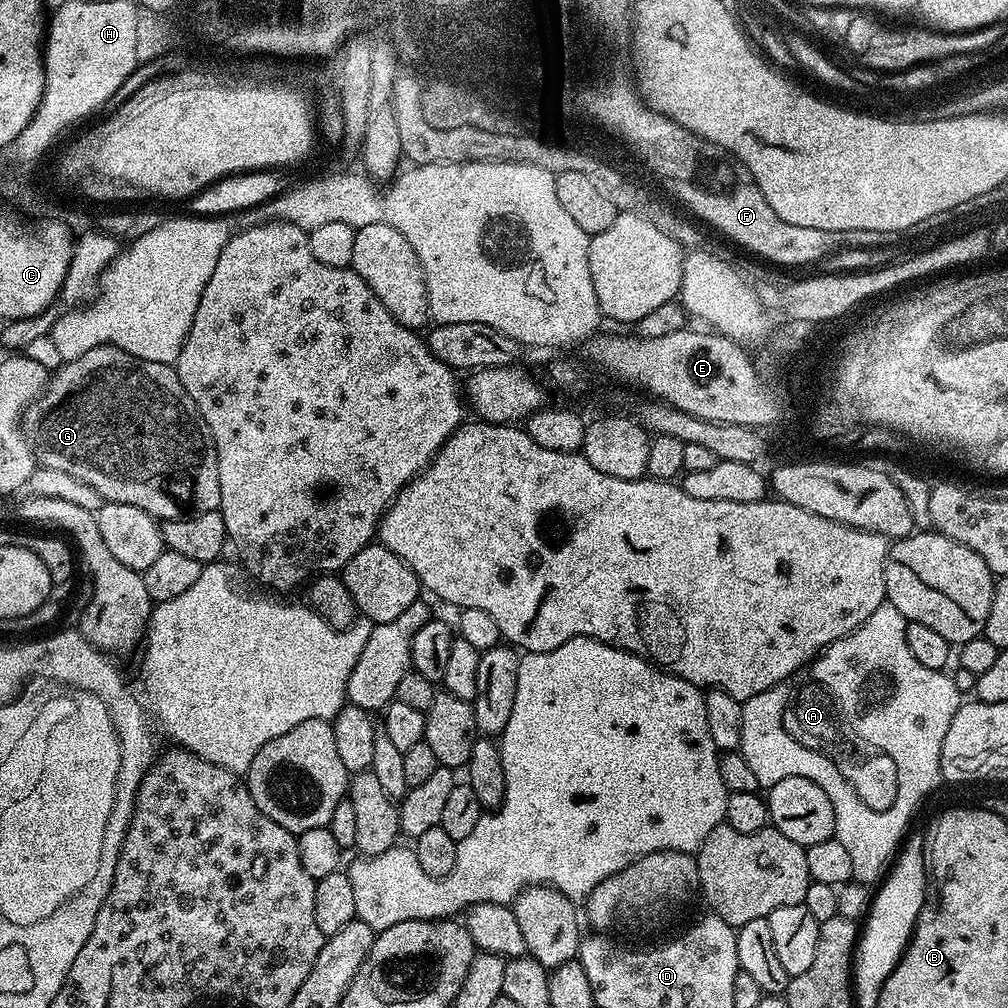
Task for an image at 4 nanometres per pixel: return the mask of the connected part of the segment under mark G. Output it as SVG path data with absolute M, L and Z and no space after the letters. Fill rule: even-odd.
M109 344L98 346L94 350L86 350L82 358L65 360L59 365L57 372L53 371L48 377L48 385L43 392L24 409L22 427L24 439L32 445L32 452L36 455L37 465L50 470L62 470L65 474L72 474L78 482L86 482L86 486L94 486L105 502L126 502L130 506L138 506L146 510L157 521L183 520L186 516L195 516L202 512L214 512L220 507L220 487L218 486L218 454L212 441L210 430L198 410L198 406L186 394L182 382L178 378L175 367L162 362L146 362L124 352L121 348L114 348Z

